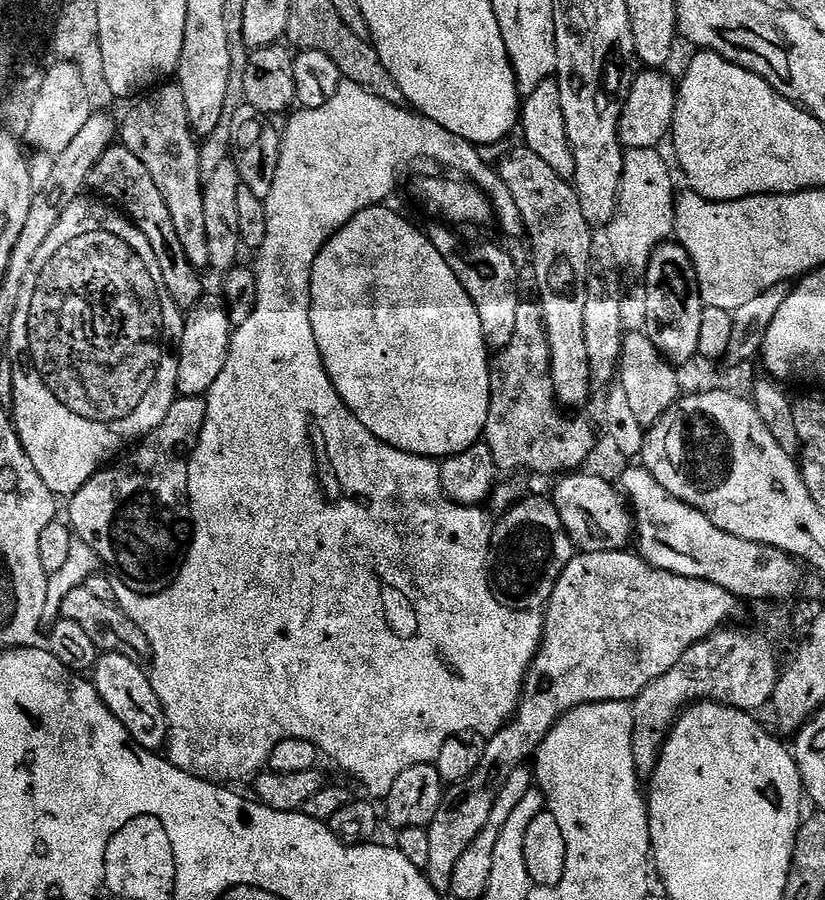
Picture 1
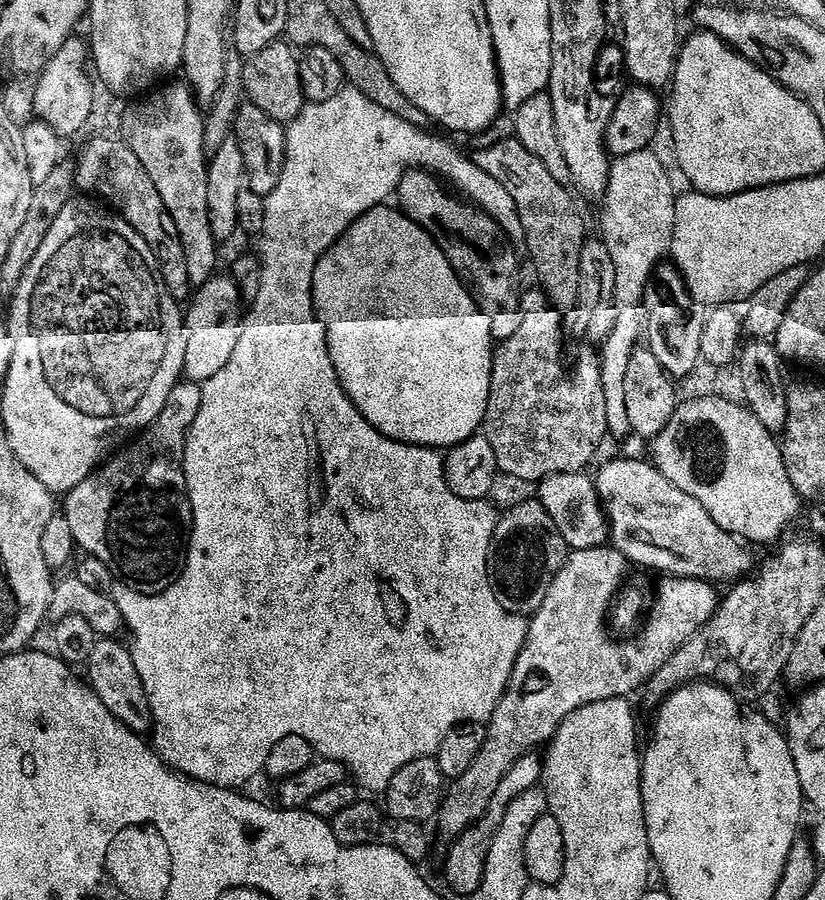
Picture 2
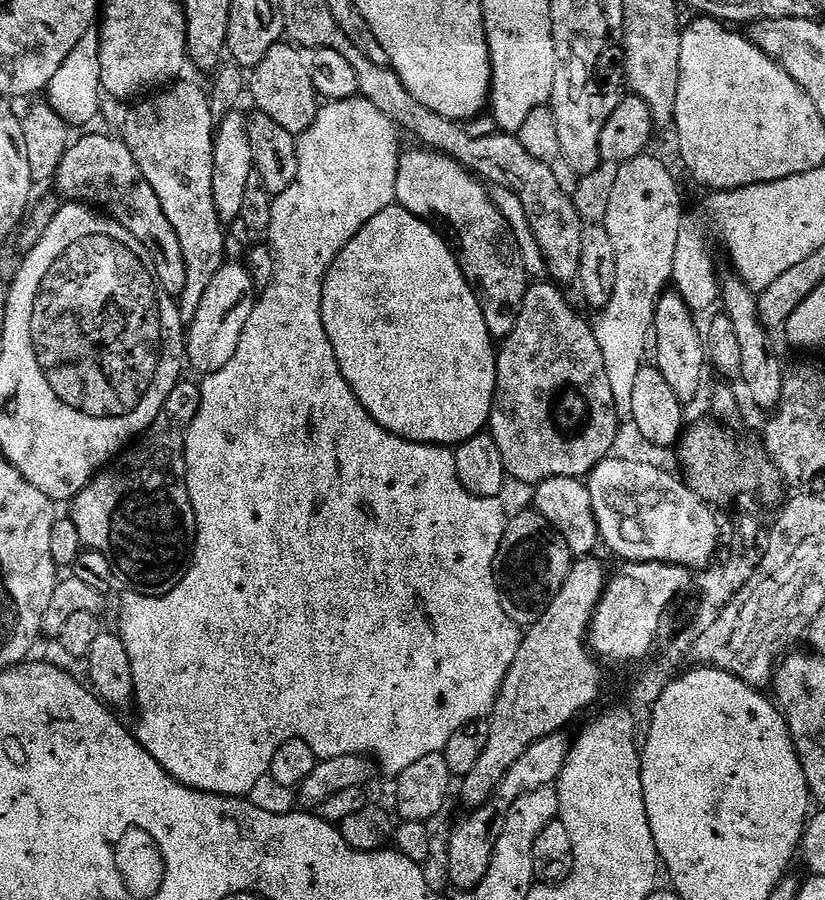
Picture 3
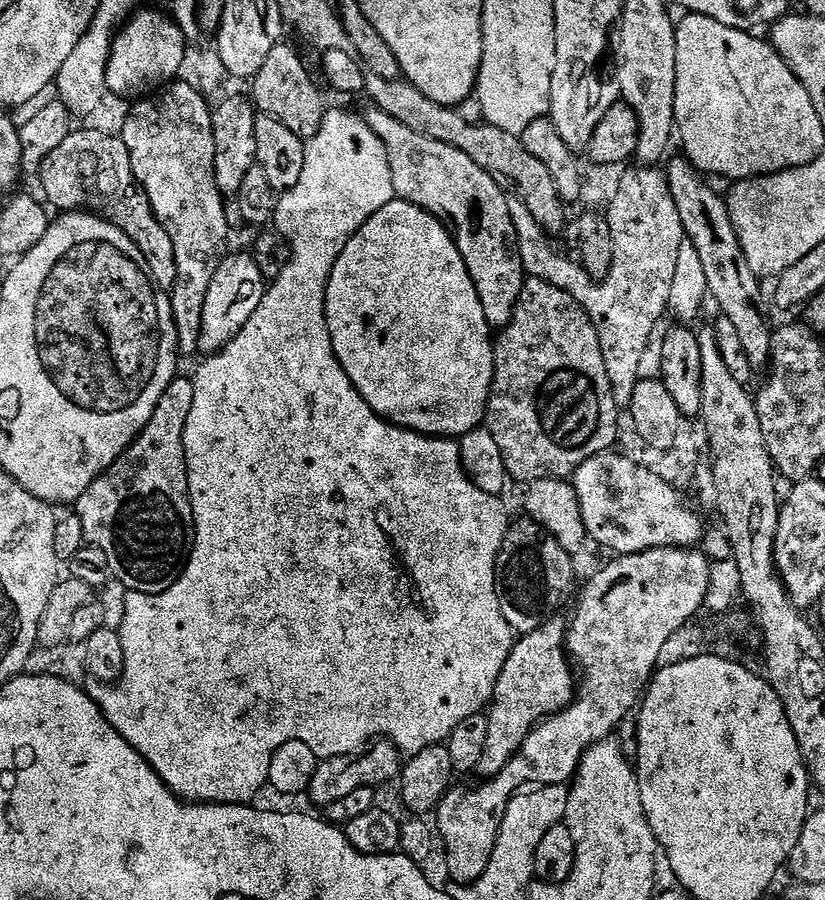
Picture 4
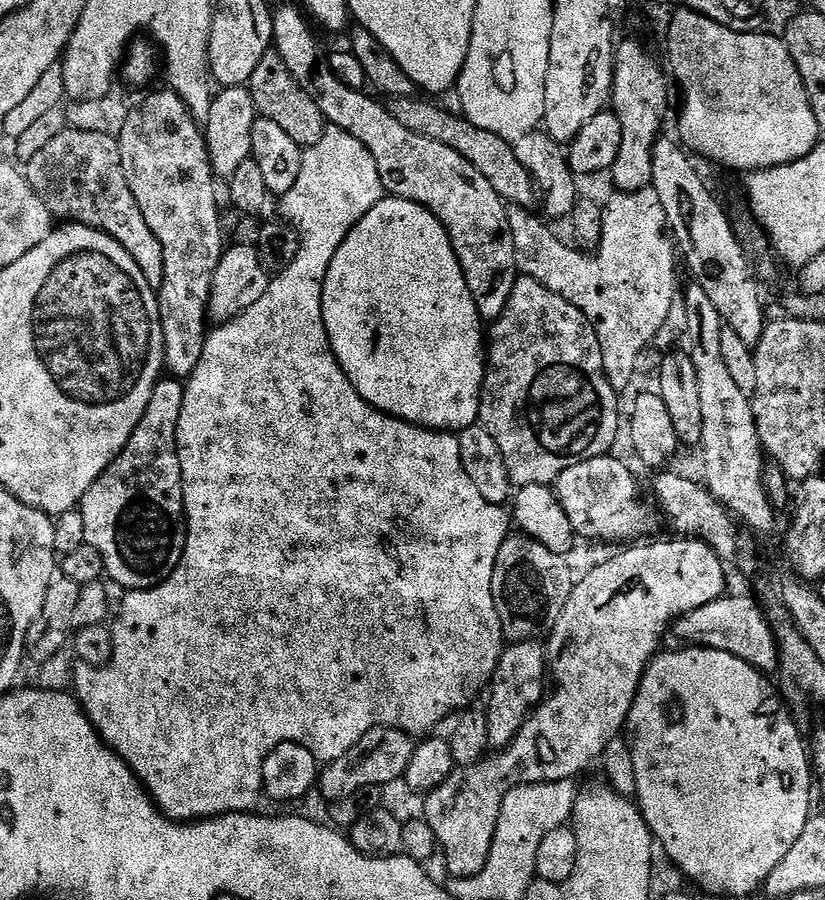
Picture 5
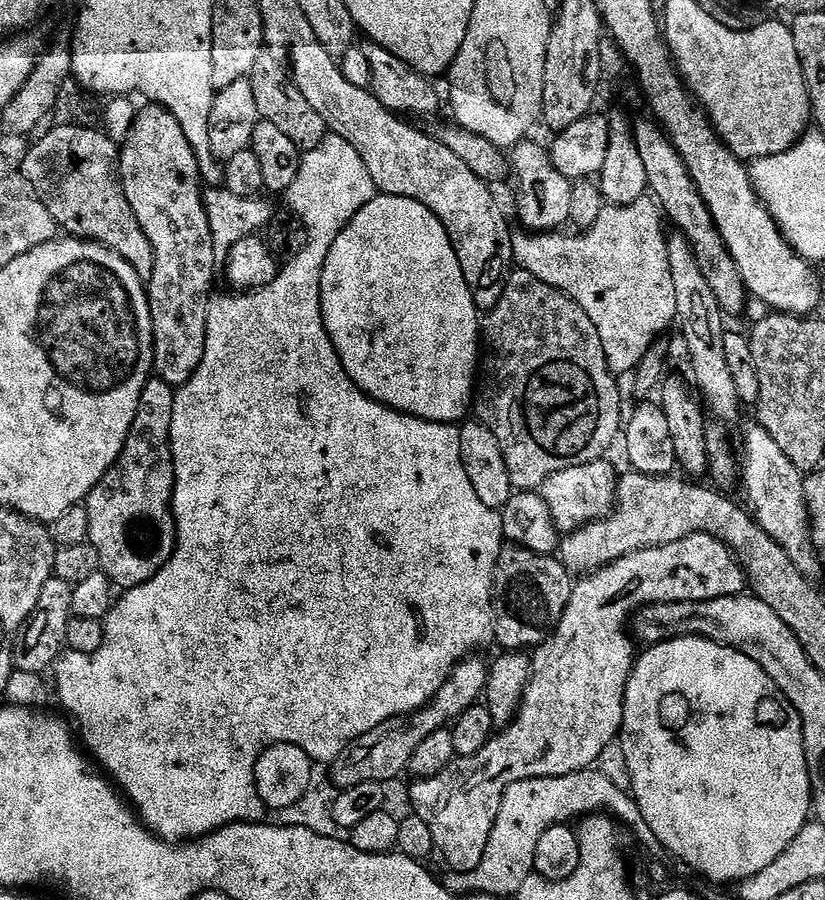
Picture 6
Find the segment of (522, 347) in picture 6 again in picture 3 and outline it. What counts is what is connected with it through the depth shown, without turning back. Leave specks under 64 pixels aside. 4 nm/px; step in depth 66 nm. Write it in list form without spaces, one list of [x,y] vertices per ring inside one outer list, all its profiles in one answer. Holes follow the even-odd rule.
[[[544,282],[529,283],[526,294],[522,298],[522,310],[518,314],[518,322],[510,335],[503,337],[496,353],[496,393],[492,399],[492,413],[488,419],[488,428],[502,454],[504,471],[509,477],[521,480],[524,484],[535,486],[550,478],[577,478],[587,477],[588,473],[600,463],[609,459],[610,446],[615,438],[618,417],[616,415],[616,403],[614,394],[610,394],[610,382],[606,379],[606,362],[602,362],[602,350],[598,350],[598,338],[596,329],[588,324],[568,305],[568,300],[563,296],[561,289],[555,283],[540,284]]]

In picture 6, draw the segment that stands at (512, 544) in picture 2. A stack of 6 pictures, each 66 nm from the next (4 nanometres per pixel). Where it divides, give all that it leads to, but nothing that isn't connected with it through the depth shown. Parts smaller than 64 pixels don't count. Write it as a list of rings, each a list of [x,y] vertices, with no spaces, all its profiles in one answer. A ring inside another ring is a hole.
[[[515,546],[501,548],[492,575],[492,608],[496,612],[495,643],[501,644],[504,650],[532,650],[543,644],[558,626],[566,610],[566,602],[570,602],[573,583],[573,573],[555,555],[543,556],[534,550]]]

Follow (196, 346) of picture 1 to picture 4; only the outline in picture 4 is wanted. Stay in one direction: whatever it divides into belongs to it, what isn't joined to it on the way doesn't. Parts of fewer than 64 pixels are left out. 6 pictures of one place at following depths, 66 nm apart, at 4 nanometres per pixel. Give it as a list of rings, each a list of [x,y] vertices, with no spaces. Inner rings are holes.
[[[247,252],[225,255],[220,261],[214,278],[210,278],[210,290],[206,290],[206,300],[202,306],[199,351],[204,354],[220,352],[240,332],[242,326],[260,311],[260,304],[266,291],[264,275],[257,263]]]

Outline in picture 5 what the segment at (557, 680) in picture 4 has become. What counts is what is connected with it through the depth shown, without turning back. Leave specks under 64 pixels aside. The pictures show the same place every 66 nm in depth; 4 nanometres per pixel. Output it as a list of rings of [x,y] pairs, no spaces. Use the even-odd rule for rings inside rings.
[[[521,640],[509,643],[505,647],[504,652],[500,655],[496,673],[492,675],[490,681],[492,693],[489,694],[488,705],[486,705],[488,721],[490,722],[489,749],[499,750],[505,748],[516,737],[518,730],[522,730],[522,726],[528,721],[528,717],[532,715],[536,705],[545,699],[544,676],[546,680],[546,648],[543,643],[534,640]]]

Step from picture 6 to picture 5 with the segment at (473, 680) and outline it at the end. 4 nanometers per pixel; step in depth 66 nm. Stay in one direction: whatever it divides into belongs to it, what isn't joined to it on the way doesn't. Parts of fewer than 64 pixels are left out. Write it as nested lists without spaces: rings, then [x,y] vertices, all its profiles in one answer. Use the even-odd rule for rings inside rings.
[[[371,728],[342,758],[329,760],[319,769],[318,792],[325,796],[325,801],[331,802],[363,788],[380,788],[399,781],[406,766],[410,766],[416,745],[417,741],[409,733],[397,728]]]

